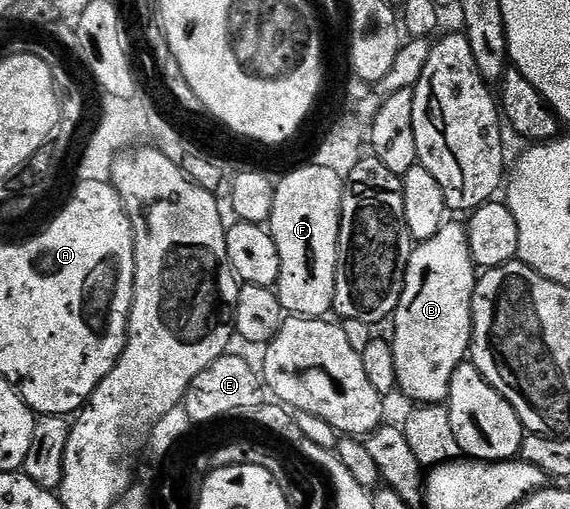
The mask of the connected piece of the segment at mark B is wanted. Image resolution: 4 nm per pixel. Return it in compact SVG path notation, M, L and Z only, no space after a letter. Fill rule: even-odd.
M447 221L429 240L414 246L404 277L403 295L391 318L397 389L418 406L440 405L448 398L451 375L466 360L473 340L473 295L477 268L470 255L469 237L461 224Z

